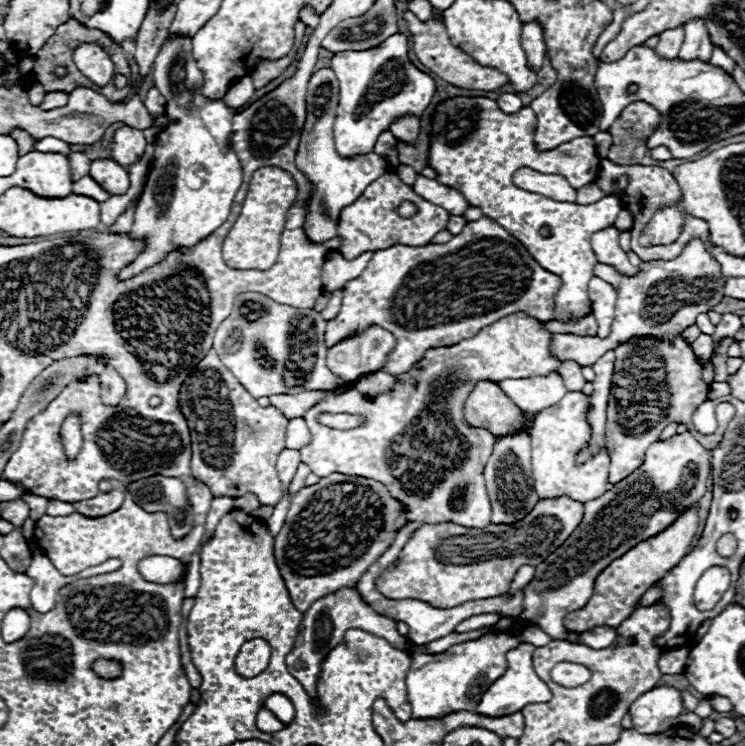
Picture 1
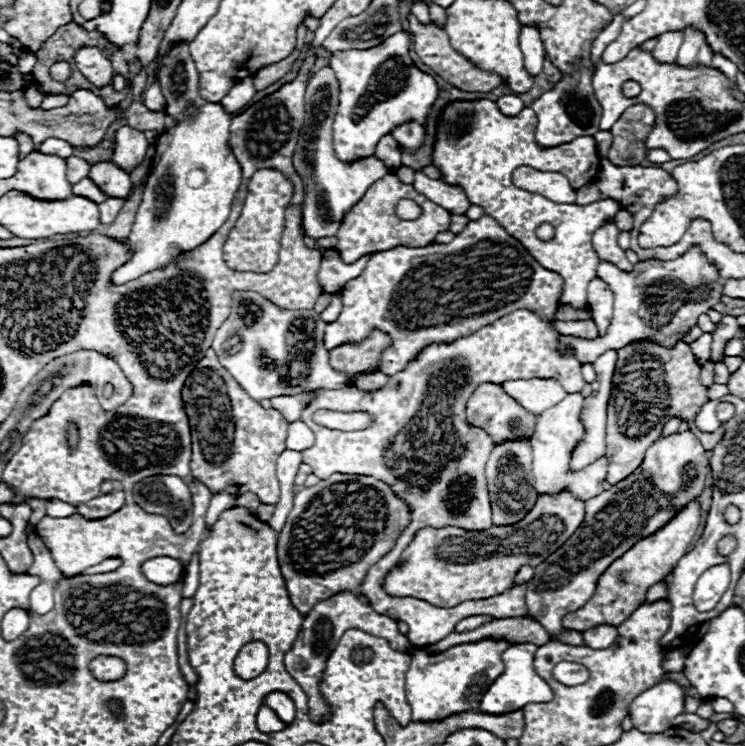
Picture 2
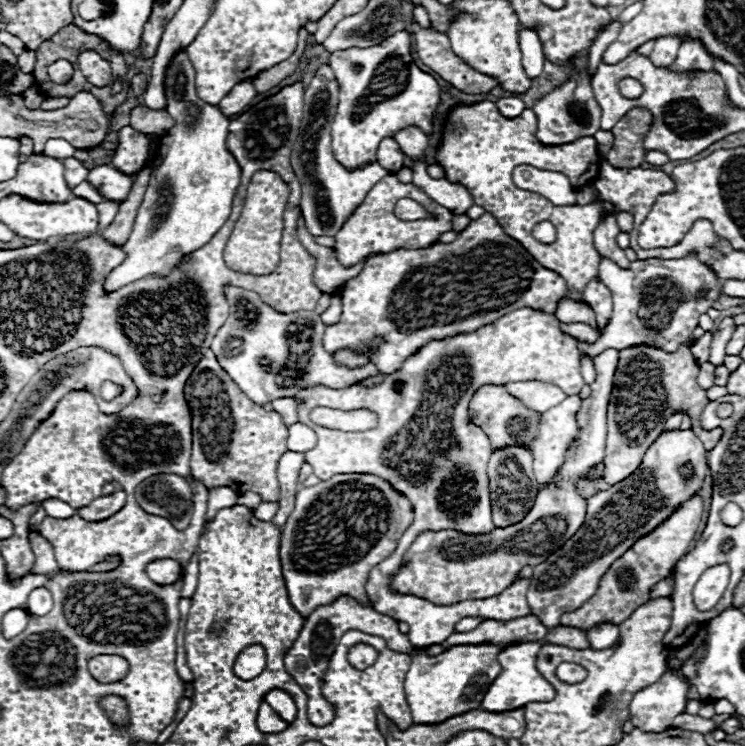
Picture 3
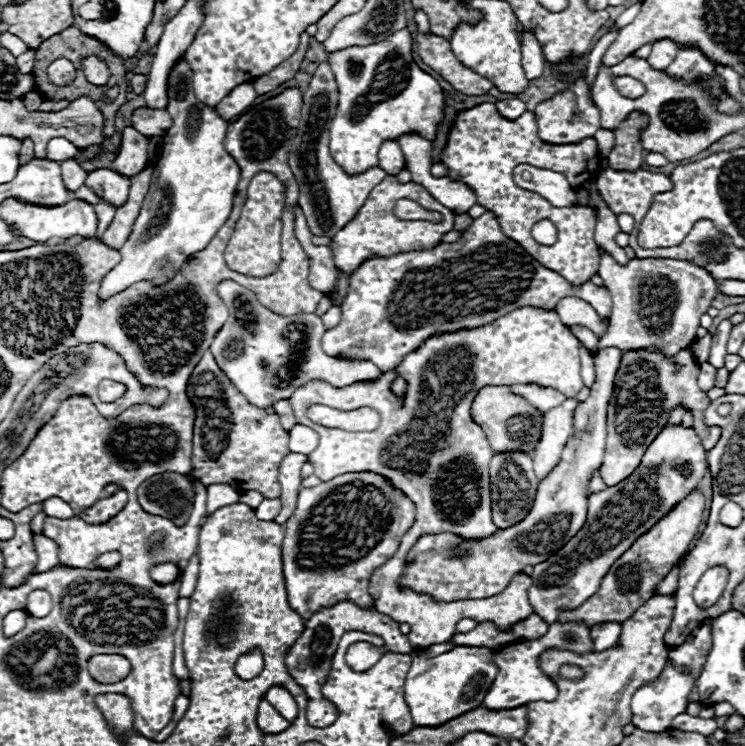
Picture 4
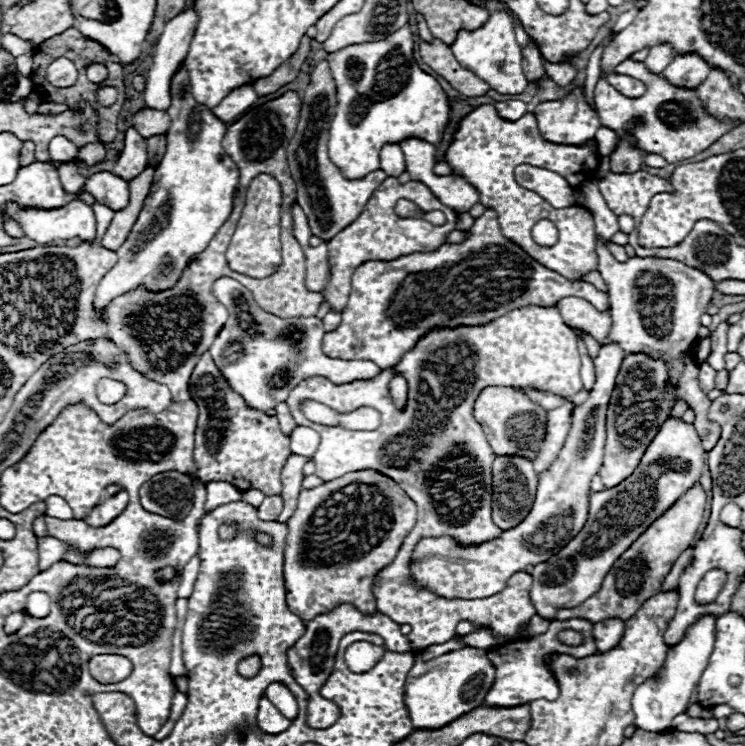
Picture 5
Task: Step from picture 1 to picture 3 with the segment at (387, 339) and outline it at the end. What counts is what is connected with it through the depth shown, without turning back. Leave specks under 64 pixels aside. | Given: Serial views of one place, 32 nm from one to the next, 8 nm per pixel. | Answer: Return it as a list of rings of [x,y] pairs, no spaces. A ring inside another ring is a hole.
[[[340,350],[334,354],[334,360],[338,360],[340,364],[350,364],[350,366],[362,366],[362,364],[368,364],[370,358],[368,356],[356,356],[348,350]]]

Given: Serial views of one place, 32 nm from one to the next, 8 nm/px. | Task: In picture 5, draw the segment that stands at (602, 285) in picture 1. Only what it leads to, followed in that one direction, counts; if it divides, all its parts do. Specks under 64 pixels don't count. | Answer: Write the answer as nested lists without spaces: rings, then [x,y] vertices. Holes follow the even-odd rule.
[[[486,208],[470,228],[470,238],[462,244],[444,244],[436,252],[416,252],[392,262],[372,260],[358,266],[352,274],[350,300],[342,312],[342,322],[324,336],[322,350],[330,358],[374,360],[380,368],[392,368],[402,352],[410,350],[434,326],[486,324],[514,308],[546,308],[566,296],[580,296],[598,310],[610,304],[608,294],[598,292],[592,284],[574,282],[542,268],[518,244],[500,234],[496,212]]]

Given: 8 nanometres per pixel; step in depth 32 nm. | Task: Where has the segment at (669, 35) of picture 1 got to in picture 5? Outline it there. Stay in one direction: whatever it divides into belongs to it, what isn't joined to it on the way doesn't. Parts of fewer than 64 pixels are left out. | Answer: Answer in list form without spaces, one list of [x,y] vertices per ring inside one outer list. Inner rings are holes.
[[[662,44],[662,46],[650,48],[650,54],[648,54],[648,58],[644,60],[644,64],[646,64],[646,68],[648,68],[650,72],[660,74],[662,68],[666,68],[666,64],[670,64],[672,58],[674,58],[672,48],[666,46],[666,44]]]

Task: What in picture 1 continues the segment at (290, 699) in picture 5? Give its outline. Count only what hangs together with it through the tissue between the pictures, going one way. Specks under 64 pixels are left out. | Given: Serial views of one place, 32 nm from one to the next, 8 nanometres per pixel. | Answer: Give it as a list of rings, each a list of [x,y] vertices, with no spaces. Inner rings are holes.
[[[274,694],[274,696],[266,698],[264,706],[266,706],[268,710],[272,710],[272,712],[276,714],[276,718],[278,718],[280,722],[284,722],[284,724],[288,724],[288,722],[294,720],[294,706],[292,706],[290,698],[286,698],[286,696],[282,696],[282,694]]]

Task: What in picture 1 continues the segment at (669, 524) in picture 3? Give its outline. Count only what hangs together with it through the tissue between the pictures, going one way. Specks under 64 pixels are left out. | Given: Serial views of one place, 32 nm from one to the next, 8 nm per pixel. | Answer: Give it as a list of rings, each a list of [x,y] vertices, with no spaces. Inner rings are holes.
[[[690,506],[684,514],[680,514],[670,524],[670,528],[658,532],[656,536],[644,540],[642,544],[636,544],[630,552],[626,552],[624,556],[614,560],[596,578],[594,596],[588,600],[588,604],[584,608],[580,608],[578,612],[570,612],[570,616],[564,618],[564,626],[568,630],[574,630],[574,632],[584,632],[584,630],[590,630],[594,626],[618,628],[634,612],[642,594],[650,586],[654,586],[658,580],[662,580],[664,574],[670,568],[674,568],[690,552],[690,544],[692,544],[692,538],[696,534],[696,528],[698,528],[698,508]]]

